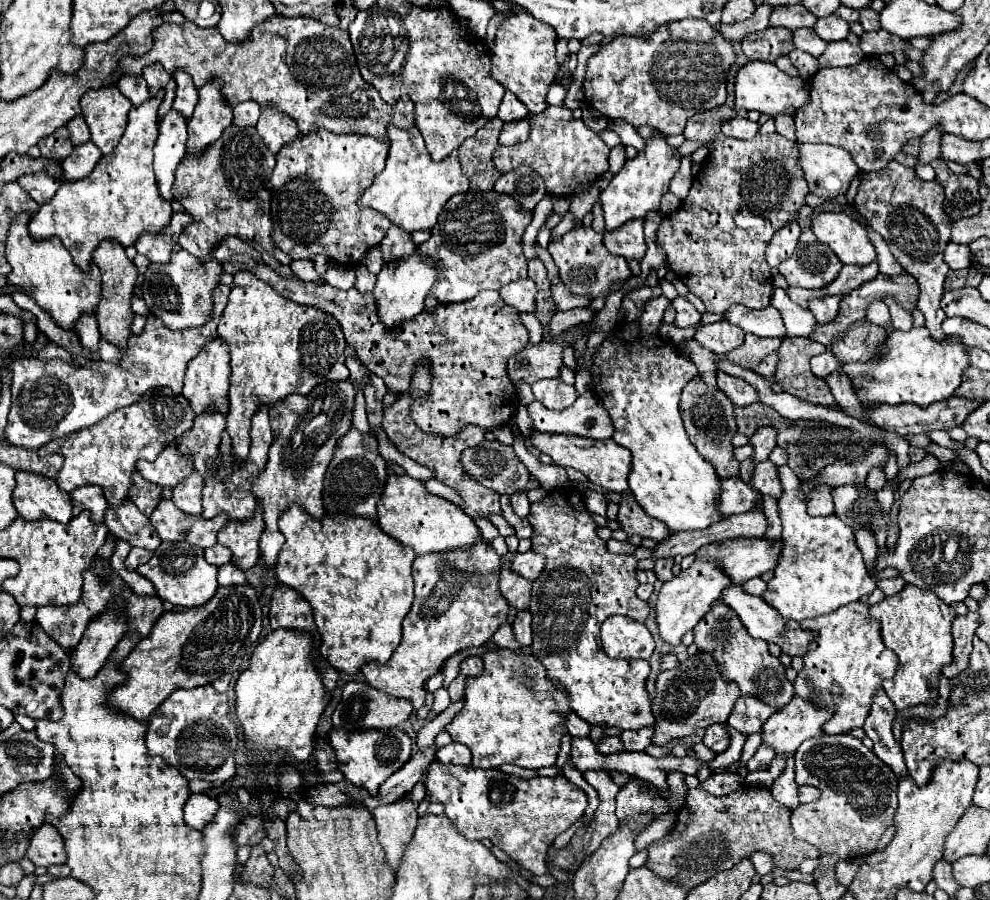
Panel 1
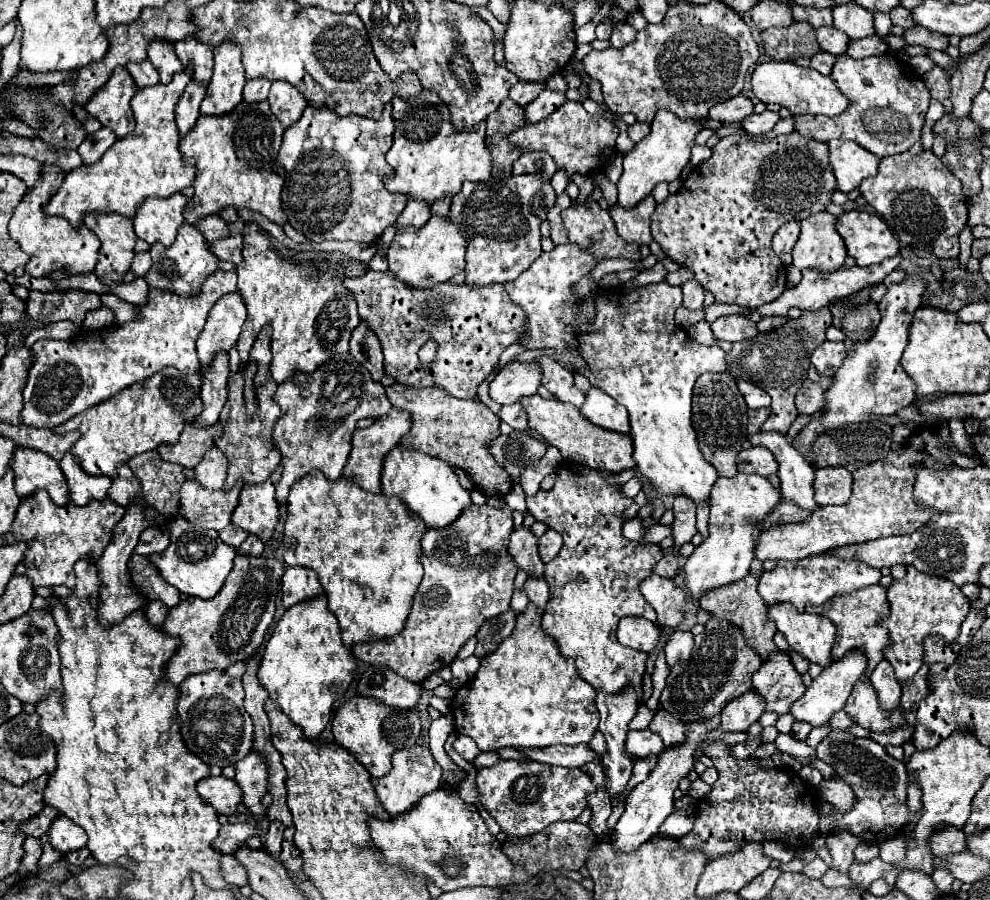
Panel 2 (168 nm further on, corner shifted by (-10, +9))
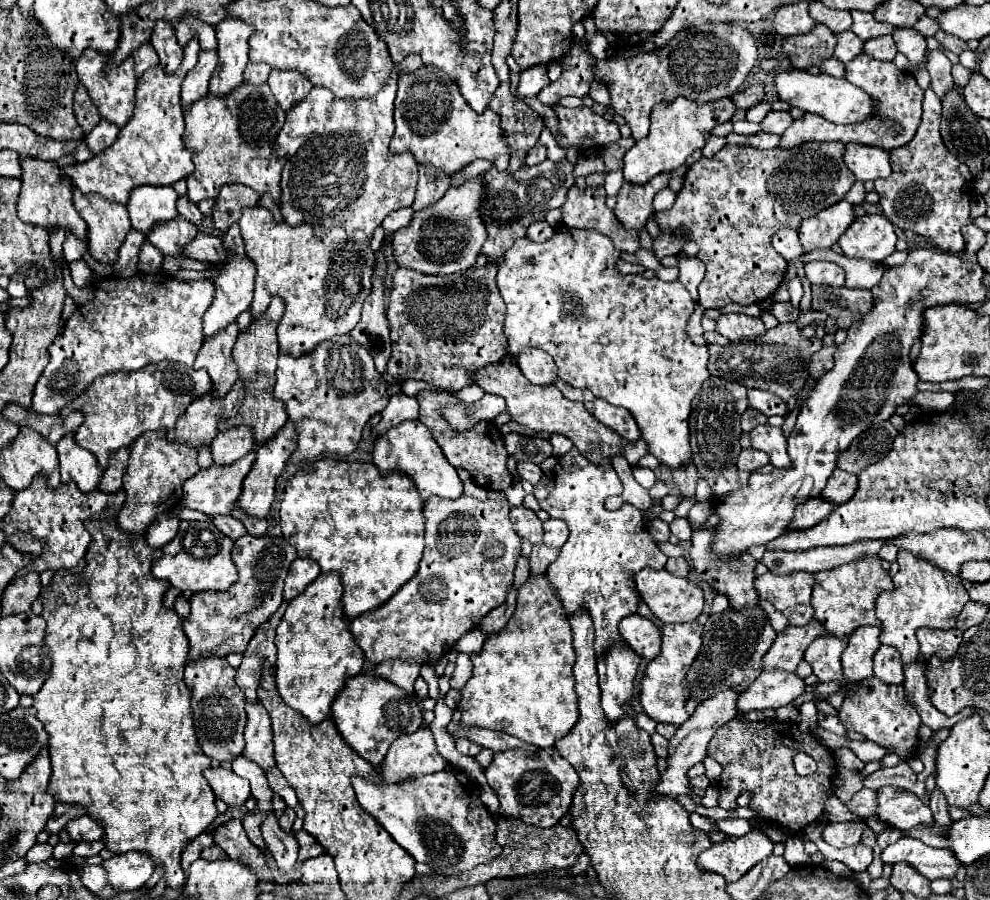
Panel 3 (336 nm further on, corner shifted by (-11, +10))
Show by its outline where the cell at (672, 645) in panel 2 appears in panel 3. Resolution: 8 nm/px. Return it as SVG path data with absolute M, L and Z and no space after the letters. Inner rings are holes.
M667 623L663 625L663 645L661 645L661 653L659 657L655 657L647 669L645 669L645 677L641 681L641 705L645 709L645 713L653 719L653 721L663 721L663 723L675 723L681 725L683 721L689 719L687 711L685 711L685 699L689 699L687 693L687 685L685 685L685 673L689 671L691 663L695 661L699 647L701 647L701 631L703 627L699 623Z

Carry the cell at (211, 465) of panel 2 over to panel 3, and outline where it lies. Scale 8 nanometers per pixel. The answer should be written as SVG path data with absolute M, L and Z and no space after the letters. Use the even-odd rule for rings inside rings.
M235 427L219 433L211 443L211 455L215 465L231 465L249 451L253 451L255 439L247 427Z

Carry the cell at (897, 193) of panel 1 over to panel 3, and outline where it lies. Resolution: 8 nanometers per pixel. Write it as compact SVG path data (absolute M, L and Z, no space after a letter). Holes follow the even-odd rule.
M932 88L925 91L923 99L923 119L915 137L899 149L891 151L893 173L887 179L875 181L875 191L879 193L879 205L885 217L901 227L911 229L925 237L935 249L947 253L961 253L965 241L961 237L961 227L969 225L969 203L973 193L973 175L967 165L953 157L939 135L941 121L941 101Z

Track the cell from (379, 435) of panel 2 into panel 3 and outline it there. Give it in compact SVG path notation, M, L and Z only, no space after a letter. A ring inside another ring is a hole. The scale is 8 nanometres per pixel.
M393 395L389 405L381 411L381 421L373 427L373 437L381 437L389 427L395 427L403 421L413 421L419 417L419 403L409 395Z

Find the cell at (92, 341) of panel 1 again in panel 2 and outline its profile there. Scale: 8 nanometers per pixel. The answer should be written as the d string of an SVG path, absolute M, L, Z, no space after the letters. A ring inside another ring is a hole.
M30 290L30 298L26 300L26 312L30 314L30 318L40 320L42 324L70 320L80 326L84 322L84 316L100 306L102 304L98 294L80 290L66 290L66 292Z

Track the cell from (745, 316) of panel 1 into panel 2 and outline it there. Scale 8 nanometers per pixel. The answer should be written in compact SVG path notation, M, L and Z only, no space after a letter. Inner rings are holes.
M896 254L896 258L888 258L880 264L874 264L874 266L840 266L838 270L834 272L822 272L822 270L816 270L816 268L808 268L808 270L802 270L802 280L796 288L790 288L790 290L784 290L780 294L780 298L776 298L774 302L768 302L768 304L762 304L760 308L756 308L762 316L772 316L772 314L784 314L788 312L788 308L792 306L798 306L802 310L818 310L822 306L828 306L830 302L838 300L838 298L846 298L846 296L852 296L856 292L860 292L862 288L870 286L870 284L876 284L876 282L882 282L894 268L898 268L898 264L902 262L902 256Z

